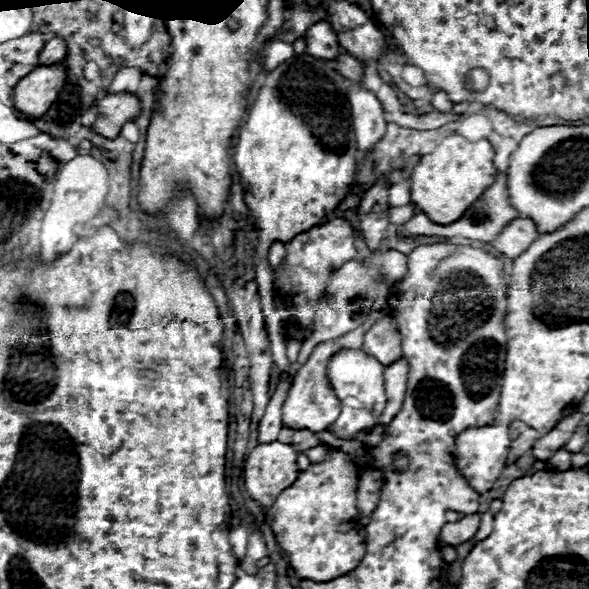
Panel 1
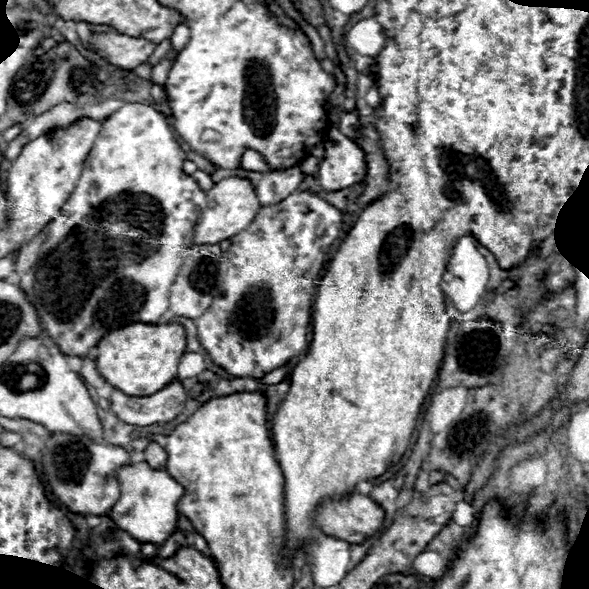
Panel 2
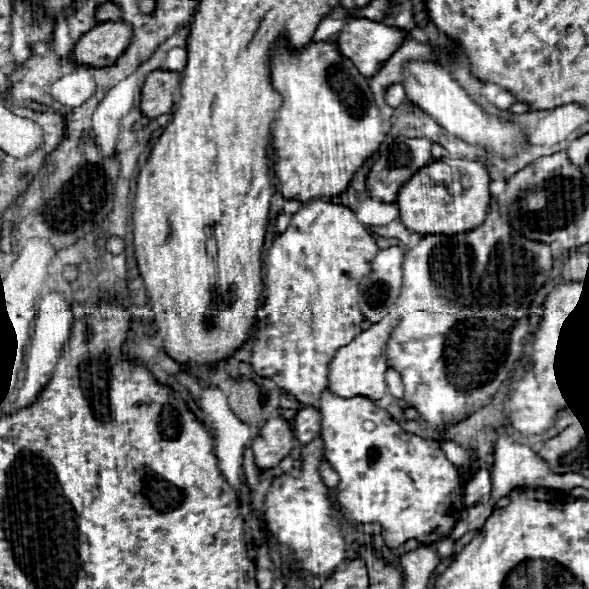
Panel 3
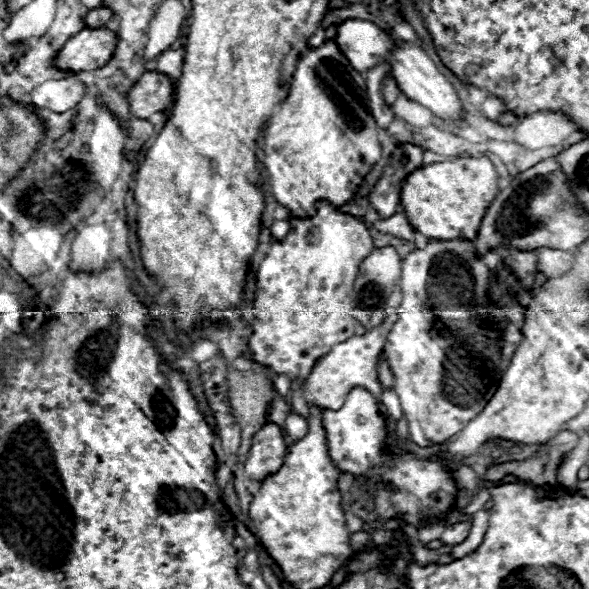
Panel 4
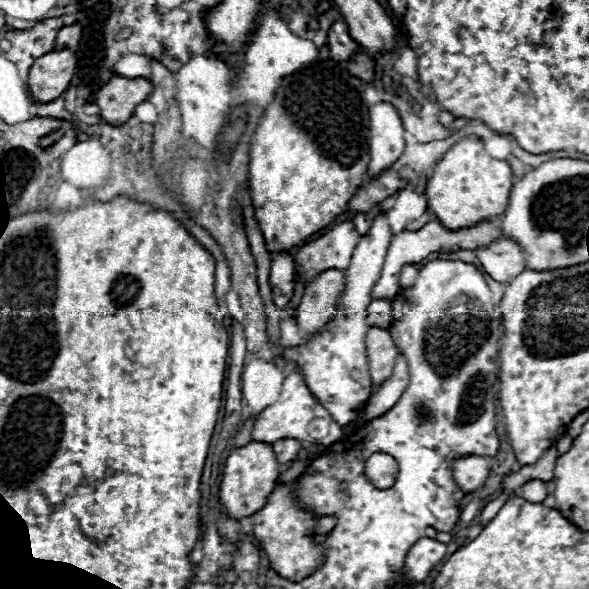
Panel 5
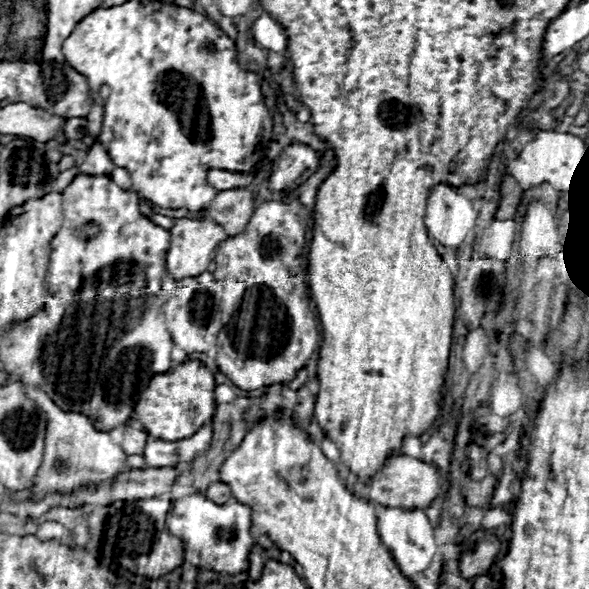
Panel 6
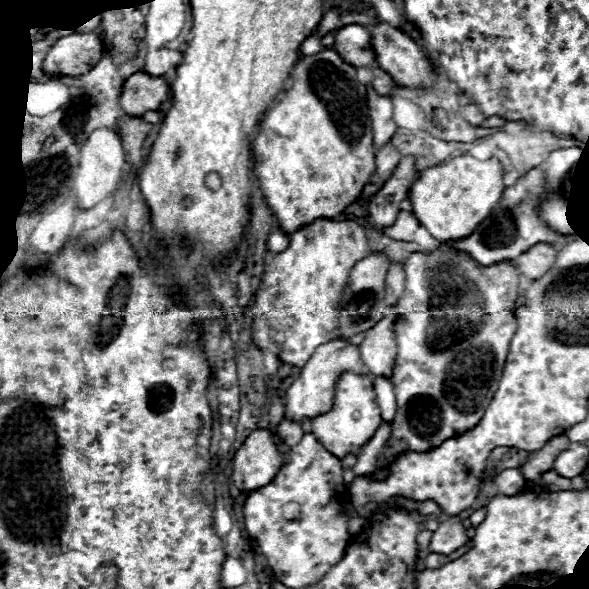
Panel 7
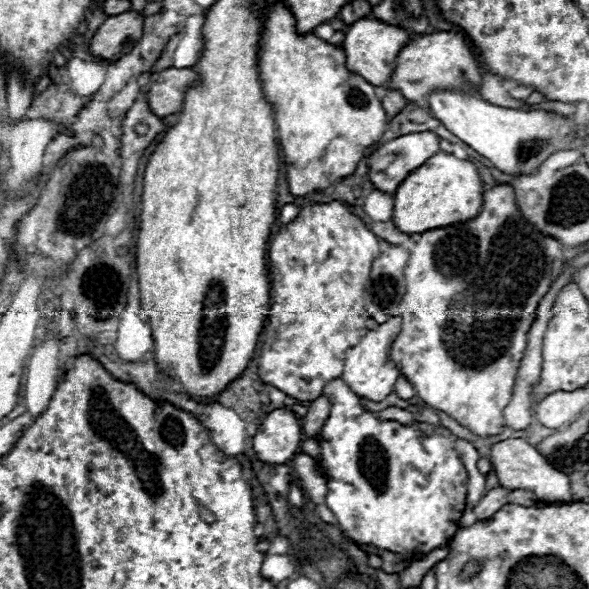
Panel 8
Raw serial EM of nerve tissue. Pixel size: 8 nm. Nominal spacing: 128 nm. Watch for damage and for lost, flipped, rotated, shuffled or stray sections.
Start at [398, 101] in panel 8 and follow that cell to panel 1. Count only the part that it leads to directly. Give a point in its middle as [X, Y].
[346, 65]

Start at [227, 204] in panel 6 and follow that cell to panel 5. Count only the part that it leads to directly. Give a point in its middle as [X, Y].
[286, 450]

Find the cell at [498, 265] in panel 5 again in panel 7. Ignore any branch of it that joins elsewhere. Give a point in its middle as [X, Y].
[533, 264]

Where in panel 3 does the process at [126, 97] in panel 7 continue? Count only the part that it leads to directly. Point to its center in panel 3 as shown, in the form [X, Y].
[158, 97]

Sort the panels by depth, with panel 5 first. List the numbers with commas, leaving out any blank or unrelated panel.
5, 1, 7, 4, 3, 8, 2, 6

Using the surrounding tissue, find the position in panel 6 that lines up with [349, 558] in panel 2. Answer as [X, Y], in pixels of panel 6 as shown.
[434, 525]

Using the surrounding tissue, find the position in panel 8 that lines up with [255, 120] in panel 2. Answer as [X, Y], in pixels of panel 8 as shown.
[375, 454]

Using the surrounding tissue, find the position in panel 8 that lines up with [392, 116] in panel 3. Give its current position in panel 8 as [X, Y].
[392, 116]

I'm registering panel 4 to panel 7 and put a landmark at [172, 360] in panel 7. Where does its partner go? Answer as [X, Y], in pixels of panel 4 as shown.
[172, 360]

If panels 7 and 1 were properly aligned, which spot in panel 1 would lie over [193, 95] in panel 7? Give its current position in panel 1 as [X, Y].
[174, 106]

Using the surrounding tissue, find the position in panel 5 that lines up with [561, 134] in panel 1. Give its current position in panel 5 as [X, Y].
[576, 162]

